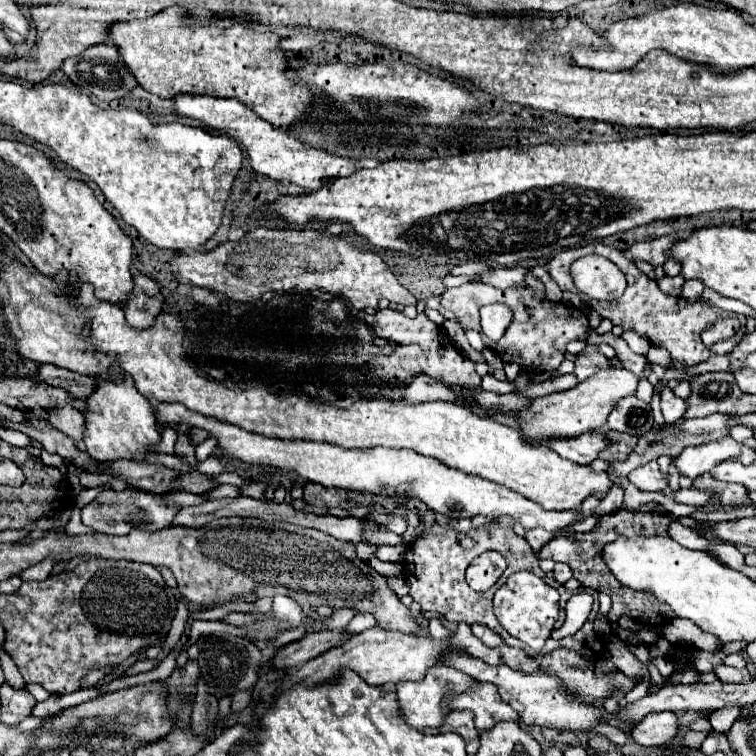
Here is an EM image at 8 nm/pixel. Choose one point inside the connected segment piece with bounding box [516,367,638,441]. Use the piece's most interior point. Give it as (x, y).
(585, 408)

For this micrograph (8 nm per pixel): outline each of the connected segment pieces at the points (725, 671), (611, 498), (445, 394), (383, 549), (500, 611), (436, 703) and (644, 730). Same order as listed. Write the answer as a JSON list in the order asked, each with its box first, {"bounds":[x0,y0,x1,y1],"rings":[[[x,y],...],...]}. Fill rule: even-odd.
[{"bounds":[714,665,750,683],"rings":[[[720,665],[714,669],[716,677],[724,683],[744,683],[744,681],[750,681],[750,673],[748,669],[734,669],[734,667],[728,667],[728,665]]]},{"bounds":[594,484,624,515],"rings":[[[614,484],[606,497],[600,501],[600,505],[598,505],[598,509],[594,513],[598,513],[598,515],[616,513],[616,511],[622,509],[622,499],[624,499],[624,489]]]},{"bounds":[402,377,456,403],"rings":[[[414,377],[410,385],[406,385],[406,393],[402,397],[404,403],[428,403],[428,401],[454,401],[456,393],[452,387],[446,387],[432,377]]]},{"bounds":[378,545,402,563],"rings":[[[380,545],[380,547],[378,547],[378,559],[382,559],[382,561],[396,561],[396,563],[402,563],[402,545],[398,545],[398,547]]]},{"bounds":[494,573,560,653],"rings":[[[514,573],[494,595],[494,615],[512,635],[530,645],[536,653],[540,653],[560,615],[558,591],[546,585],[534,573]]]},{"bounds":[396,665,470,729],"rings":[[[436,665],[436,667],[432,667],[426,673],[426,677],[422,681],[416,681],[416,683],[398,683],[396,685],[396,695],[398,695],[398,705],[400,705],[400,717],[406,719],[416,729],[438,727],[444,721],[444,715],[442,715],[442,709],[440,709],[442,695],[448,693],[448,691],[462,693],[468,687],[470,687],[470,677],[468,675],[464,675],[462,671],[452,669],[452,667]]]},{"bounds":[632,711,678,747],"rings":[[[670,711],[662,713],[650,713],[646,715],[634,729],[632,729],[632,739],[640,745],[646,747],[656,747],[664,745],[670,739],[674,739],[678,733],[678,719]]]}]

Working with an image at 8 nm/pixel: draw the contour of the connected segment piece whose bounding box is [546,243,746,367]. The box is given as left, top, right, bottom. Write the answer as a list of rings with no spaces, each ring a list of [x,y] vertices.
[[[588,243],[584,247],[578,247],[578,249],[568,249],[568,251],[562,251],[558,253],[556,257],[552,257],[548,263],[546,263],[546,269],[550,273],[550,277],[558,283],[558,287],[562,291],[572,291],[576,293],[576,287],[572,283],[572,277],[568,273],[568,267],[574,259],[578,257],[584,257],[584,255],[602,255],[606,259],[610,259],[628,279],[628,287],[624,291],[624,295],[616,301],[594,301],[594,299],[588,299],[588,297],[582,297],[586,305],[590,305],[590,309],[598,311],[602,317],[610,319],[614,325],[622,327],[624,331],[636,331],[638,335],[646,337],[652,345],[656,347],[664,347],[670,351],[672,355],[672,365],[674,367],[690,367],[690,365],[696,365],[696,363],[702,363],[708,359],[710,355],[710,349],[704,347],[700,335],[716,321],[716,319],[738,319],[740,321],[740,331],[736,335],[736,339],[728,339],[728,341],[720,341],[716,345],[712,345],[712,353],[716,355],[724,355],[724,353],[730,353],[738,343],[740,339],[744,337],[744,323],[746,323],[746,317],[744,315],[736,315],[736,313],[728,313],[728,311],[722,311],[706,301],[696,301],[696,303],[688,303],[684,301],[682,297],[672,297],[672,295],[666,295],[658,289],[656,281],[650,279],[648,275],[640,273],[638,267],[634,265],[632,259],[628,259],[620,249],[616,247],[608,247],[608,245],[602,245],[602,243]]]

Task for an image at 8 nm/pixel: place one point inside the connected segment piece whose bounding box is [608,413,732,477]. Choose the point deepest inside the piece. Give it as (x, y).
(670, 440)

